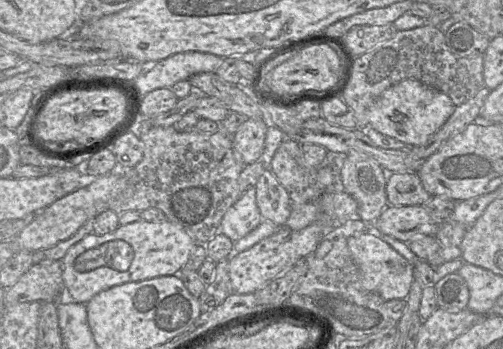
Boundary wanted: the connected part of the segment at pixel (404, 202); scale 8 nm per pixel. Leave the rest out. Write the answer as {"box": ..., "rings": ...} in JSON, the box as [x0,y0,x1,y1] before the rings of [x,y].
{"box":[386,173,432,206],"rings":[[[388,173],[386,196],[394,206],[422,205],[432,197],[417,173]]]}

